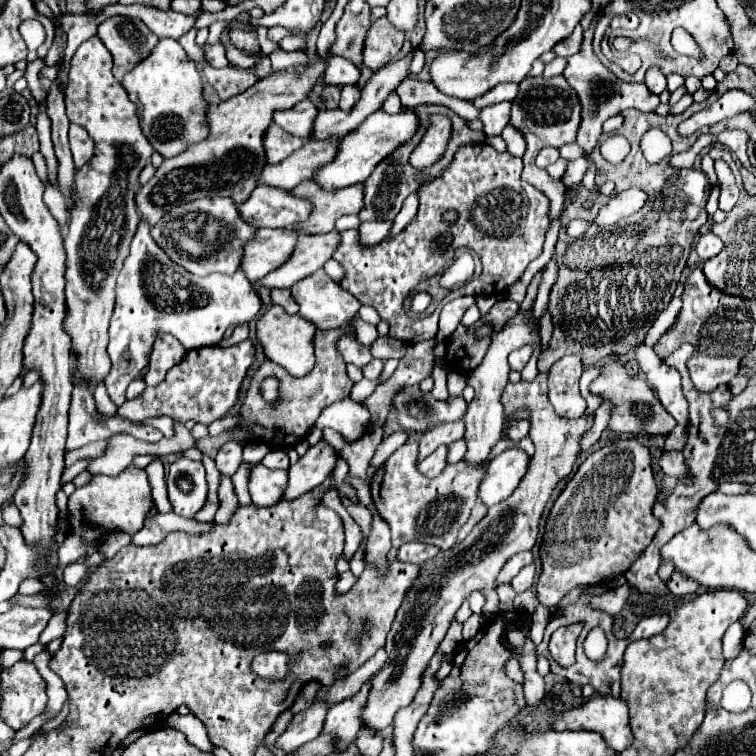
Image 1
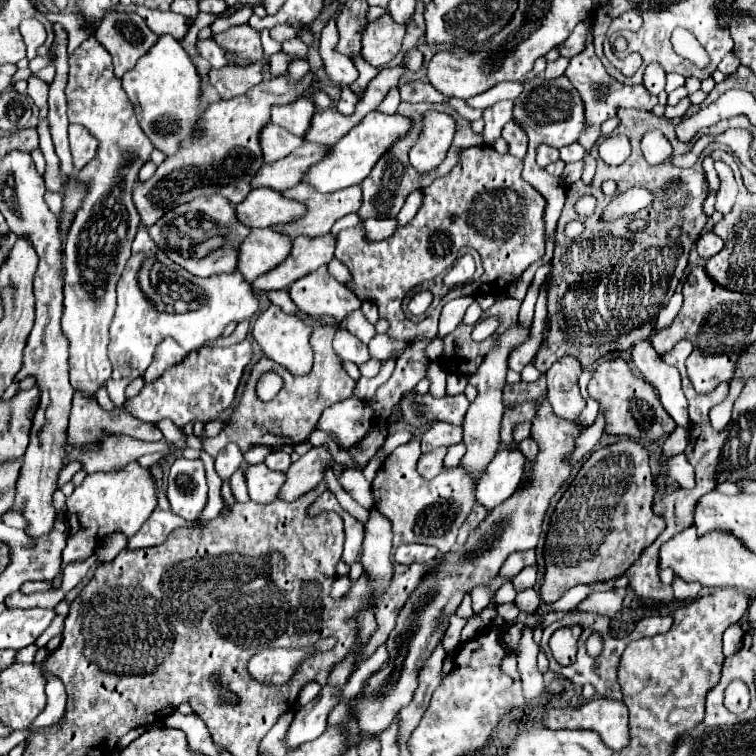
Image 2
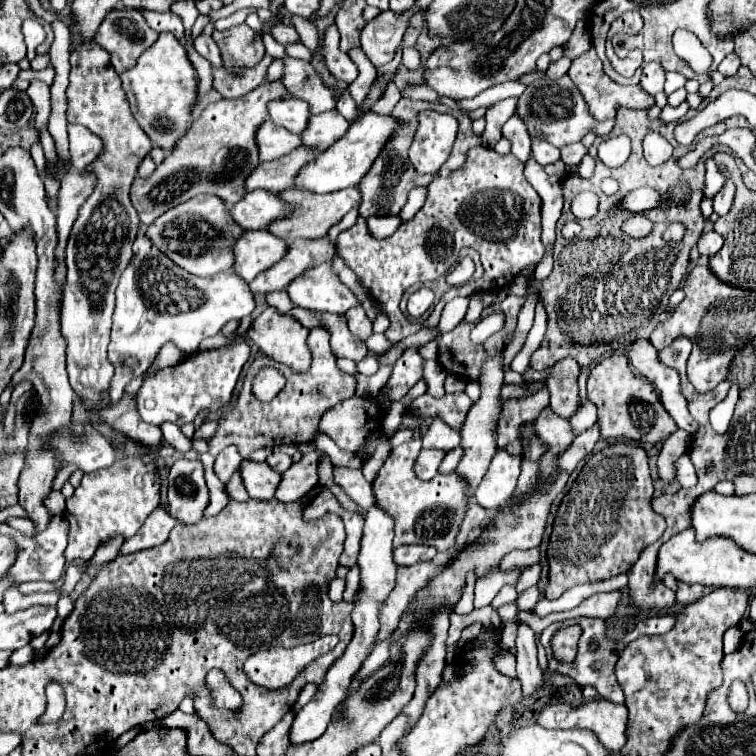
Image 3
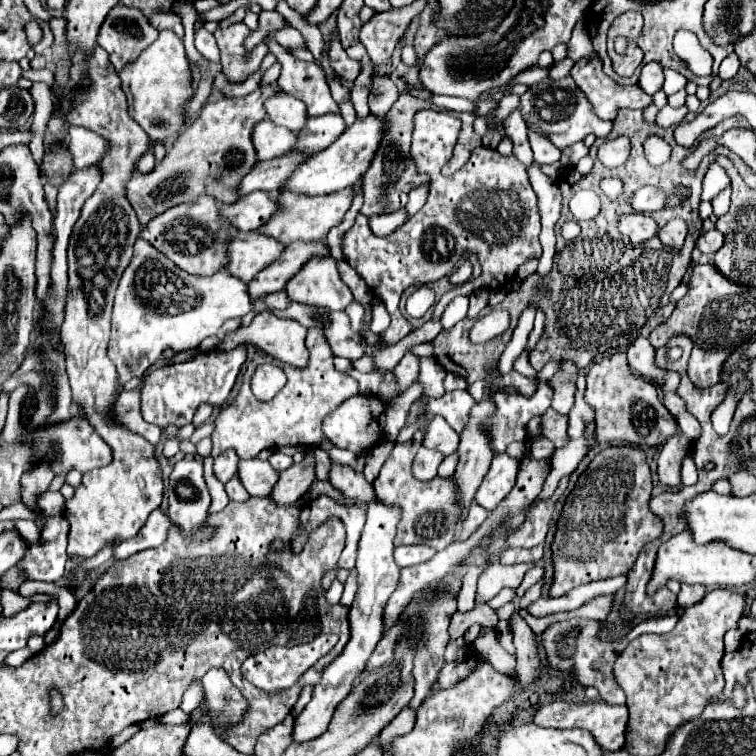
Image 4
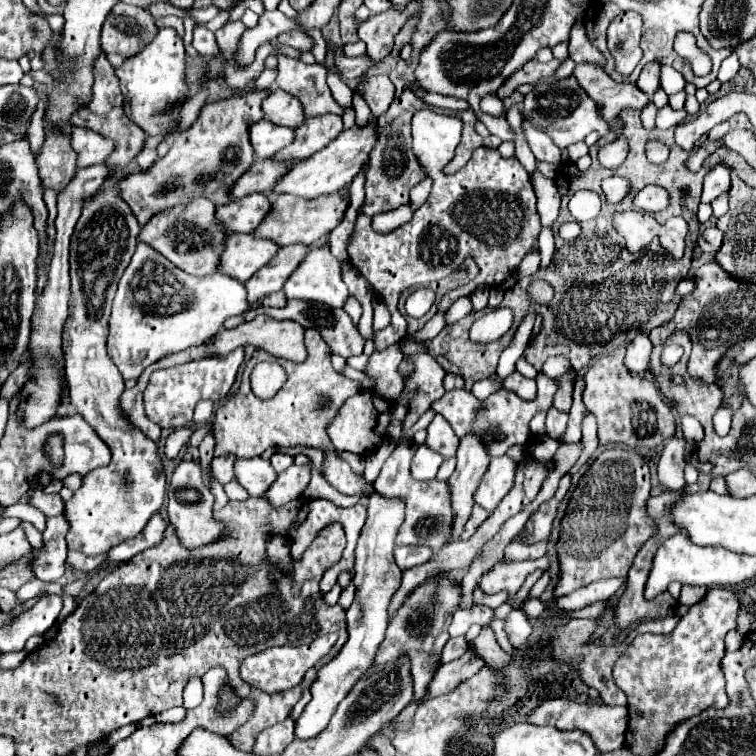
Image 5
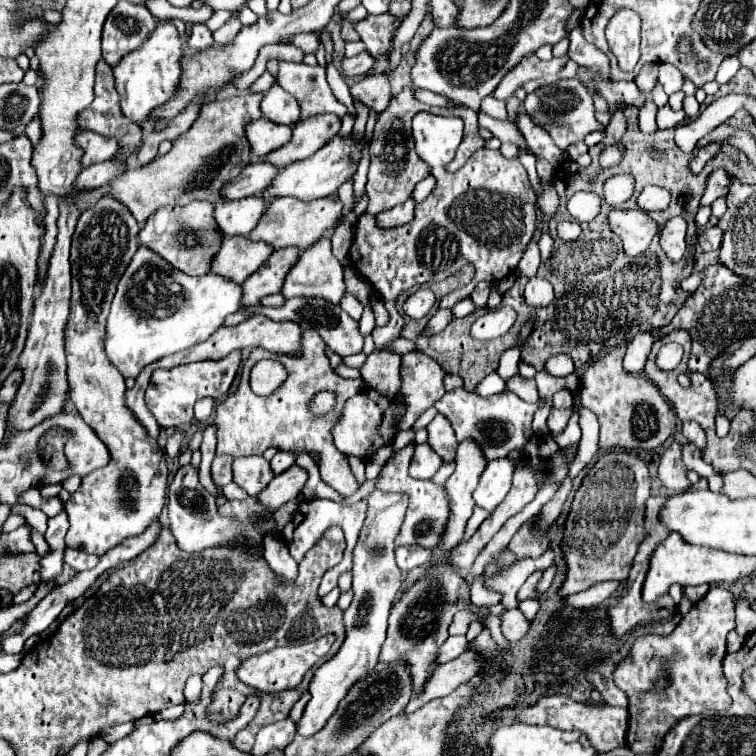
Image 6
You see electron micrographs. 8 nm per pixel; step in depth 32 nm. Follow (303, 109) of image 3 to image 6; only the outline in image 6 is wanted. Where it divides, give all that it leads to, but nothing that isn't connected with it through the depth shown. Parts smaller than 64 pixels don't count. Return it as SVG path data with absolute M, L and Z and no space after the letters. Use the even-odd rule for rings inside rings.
M272 86L266 96L262 98L262 106L260 106L264 118L270 118L276 124L286 124L286 126L294 126L300 120L300 104L298 100L284 92L280 86Z

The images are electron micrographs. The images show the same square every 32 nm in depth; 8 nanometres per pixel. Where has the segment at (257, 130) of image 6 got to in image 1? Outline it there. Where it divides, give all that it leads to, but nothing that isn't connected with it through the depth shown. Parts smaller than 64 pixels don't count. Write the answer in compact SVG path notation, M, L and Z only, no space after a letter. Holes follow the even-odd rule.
M272 124L266 132L266 158L268 164L278 164L288 158L294 150L302 148L302 140L286 134L280 126Z

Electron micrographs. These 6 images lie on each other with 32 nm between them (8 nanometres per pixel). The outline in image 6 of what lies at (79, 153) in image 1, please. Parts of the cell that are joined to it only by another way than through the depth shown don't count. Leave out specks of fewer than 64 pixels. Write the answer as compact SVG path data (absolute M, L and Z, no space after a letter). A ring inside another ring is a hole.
M80 130L80 132L76 132L76 136L78 136L76 144L84 152L82 166L90 166L90 164L108 160L110 156L114 156L114 152L118 148L114 138L104 138L104 136L90 132L90 130Z

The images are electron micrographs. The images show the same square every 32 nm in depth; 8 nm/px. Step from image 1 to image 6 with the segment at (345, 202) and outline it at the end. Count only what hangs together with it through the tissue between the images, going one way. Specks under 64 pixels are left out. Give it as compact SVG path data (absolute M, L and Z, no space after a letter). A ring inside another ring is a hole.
M282 196L282 198L276 198L274 202L268 204L266 214L258 222L258 226L254 228L250 238L272 242L272 246L276 250L286 248L286 246L308 248L308 246L316 244L320 238L324 238L326 232L336 226L340 214L342 214L342 202L338 196L318 198L312 202L302 202L302 200L292 198L292 196Z

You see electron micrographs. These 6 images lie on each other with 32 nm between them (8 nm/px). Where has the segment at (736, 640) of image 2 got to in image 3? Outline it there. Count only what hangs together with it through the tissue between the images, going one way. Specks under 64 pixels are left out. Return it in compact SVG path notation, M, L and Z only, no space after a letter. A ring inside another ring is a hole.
M732 626L730 630L726 630L724 634L724 654L730 654L730 652L736 652L742 644L742 630L740 626Z

